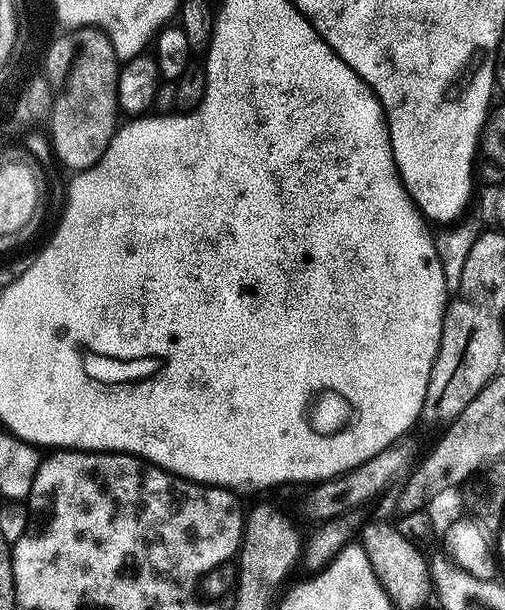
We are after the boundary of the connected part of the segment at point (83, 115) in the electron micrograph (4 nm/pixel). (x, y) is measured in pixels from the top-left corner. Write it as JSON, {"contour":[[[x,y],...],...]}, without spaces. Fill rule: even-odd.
{"contour":[[[79,28],[76,32],[69,33],[70,38],[56,43],[54,51],[50,55],[50,69],[52,79],[59,87],[59,99],[56,100],[56,108],[53,110],[53,121],[49,126],[49,142],[54,148],[54,158],[65,166],[72,167],[72,172],[84,171],[91,167],[105,153],[109,141],[121,123],[119,98],[117,97],[117,81],[121,61],[117,53],[111,55],[111,48],[102,36],[95,35],[93,30]]]}

